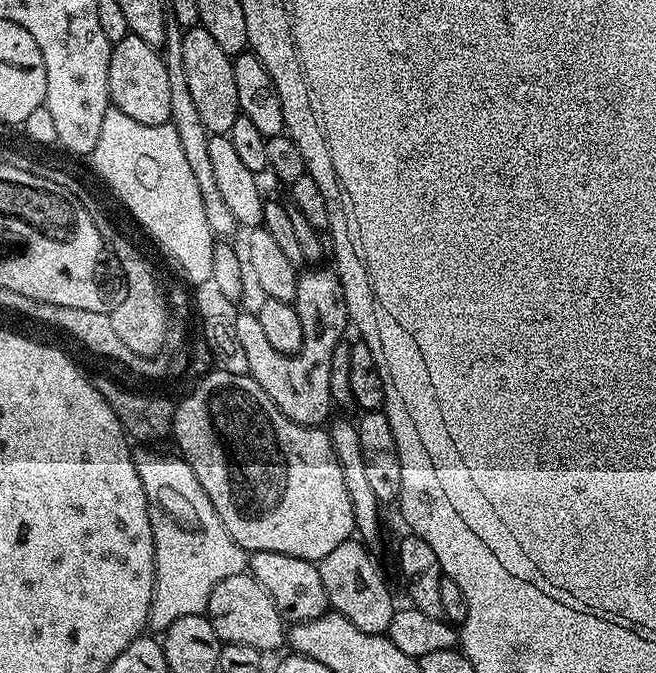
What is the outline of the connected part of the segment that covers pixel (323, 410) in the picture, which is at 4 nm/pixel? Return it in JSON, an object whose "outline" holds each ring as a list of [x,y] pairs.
{"outline":[[[309,267],[308,273],[300,276],[294,303],[298,318],[302,318],[302,346],[293,356],[286,356],[270,346],[258,318],[251,311],[242,313],[234,320],[238,339],[246,350],[248,375],[254,378],[254,382],[258,382],[258,386],[262,386],[262,390],[266,390],[266,394],[270,394],[270,402],[274,402],[274,406],[278,406],[286,418],[304,424],[307,428],[323,425],[323,420],[327,421],[333,415],[330,358],[334,354],[334,346],[345,339],[344,331],[350,328],[340,278],[331,267],[324,267]]]}

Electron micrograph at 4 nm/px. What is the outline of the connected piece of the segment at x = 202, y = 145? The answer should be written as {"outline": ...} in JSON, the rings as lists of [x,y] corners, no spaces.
{"outline":[[[169,38],[164,41],[162,49],[164,65],[170,74],[170,110],[172,111],[171,124],[178,130],[178,138],[182,142],[182,150],[186,154],[186,162],[190,162],[190,170],[198,181],[198,190],[202,190],[202,206],[206,206],[206,222],[210,222],[213,237],[232,238],[238,231],[234,214],[226,207],[218,185],[214,183],[214,170],[210,170],[210,133],[202,126],[202,118],[194,107],[194,98],[190,95],[190,86],[186,86],[186,70],[182,70],[182,42],[179,38]]]}

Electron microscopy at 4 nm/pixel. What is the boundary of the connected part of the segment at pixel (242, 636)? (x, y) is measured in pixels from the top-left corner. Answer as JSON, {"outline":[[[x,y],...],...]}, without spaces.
{"outline":[[[247,571],[222,578],[210,594],[207,610],[208,621],[214,626],[218,638],[225,644],[254,646],[260,652],[271,654],[275,648],[284,648],[286,644],[286,620],[280,615],[274,598],[258,586],[258,582]]]}

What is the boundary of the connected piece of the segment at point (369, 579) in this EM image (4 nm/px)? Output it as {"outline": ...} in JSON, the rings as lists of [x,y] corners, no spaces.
{"outline":[[[353,538],[342,542],[342,546],[335,550],[330,550],[326,558],[319,560],[318,567],[322,574],[322,586],[326,586],[326,598],[331,611],[354,622],[358,630],[378,636],[387,633],[397,605],[392,604],[392,592],[388,589],[379,566],[372,561],[372,556],[367,551],[371,552],[359,539]]]}

